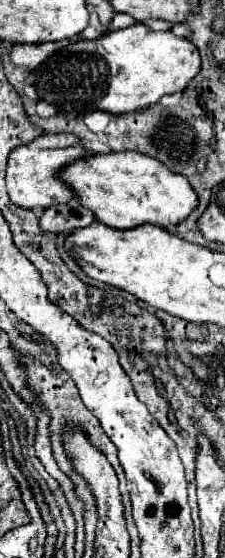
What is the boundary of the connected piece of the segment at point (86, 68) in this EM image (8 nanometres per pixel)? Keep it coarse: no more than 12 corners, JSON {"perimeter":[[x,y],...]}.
{"perimeter":[[142,23],[34,75],[62,113],[122,115],[184,91],[198,49]]}

